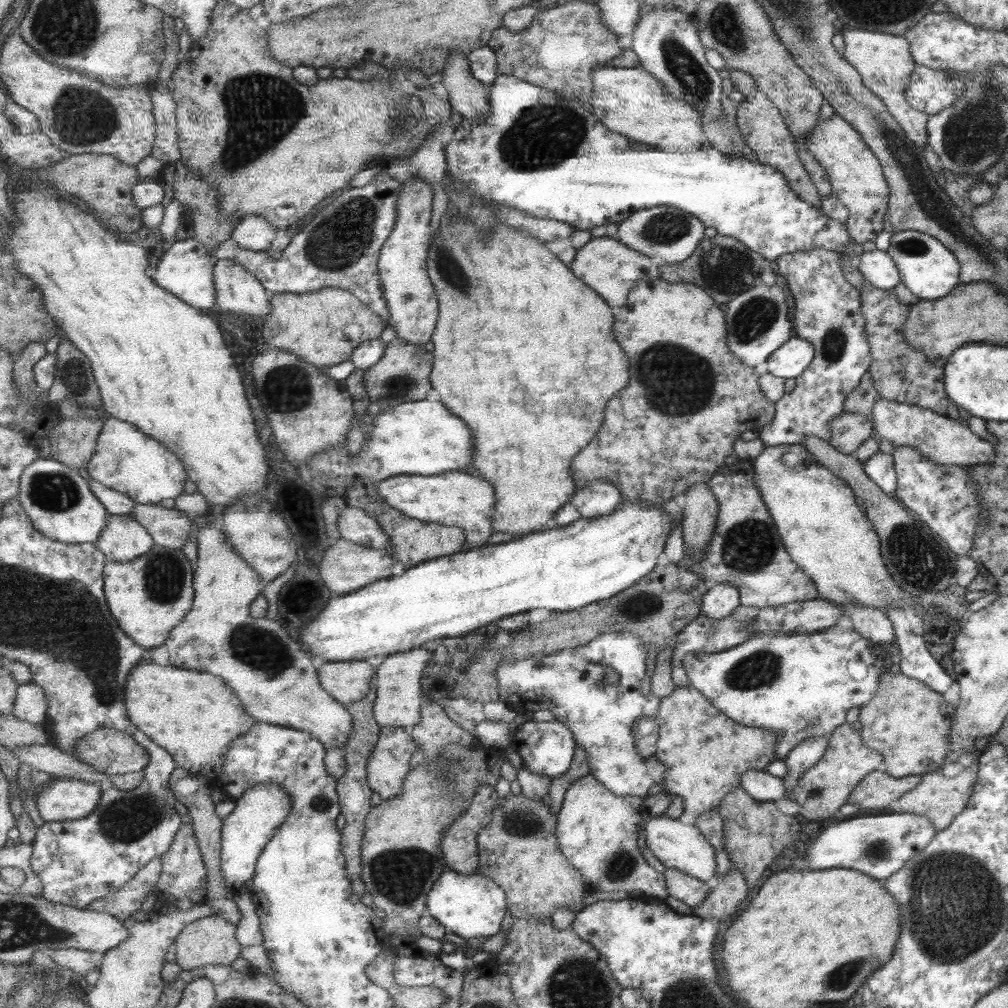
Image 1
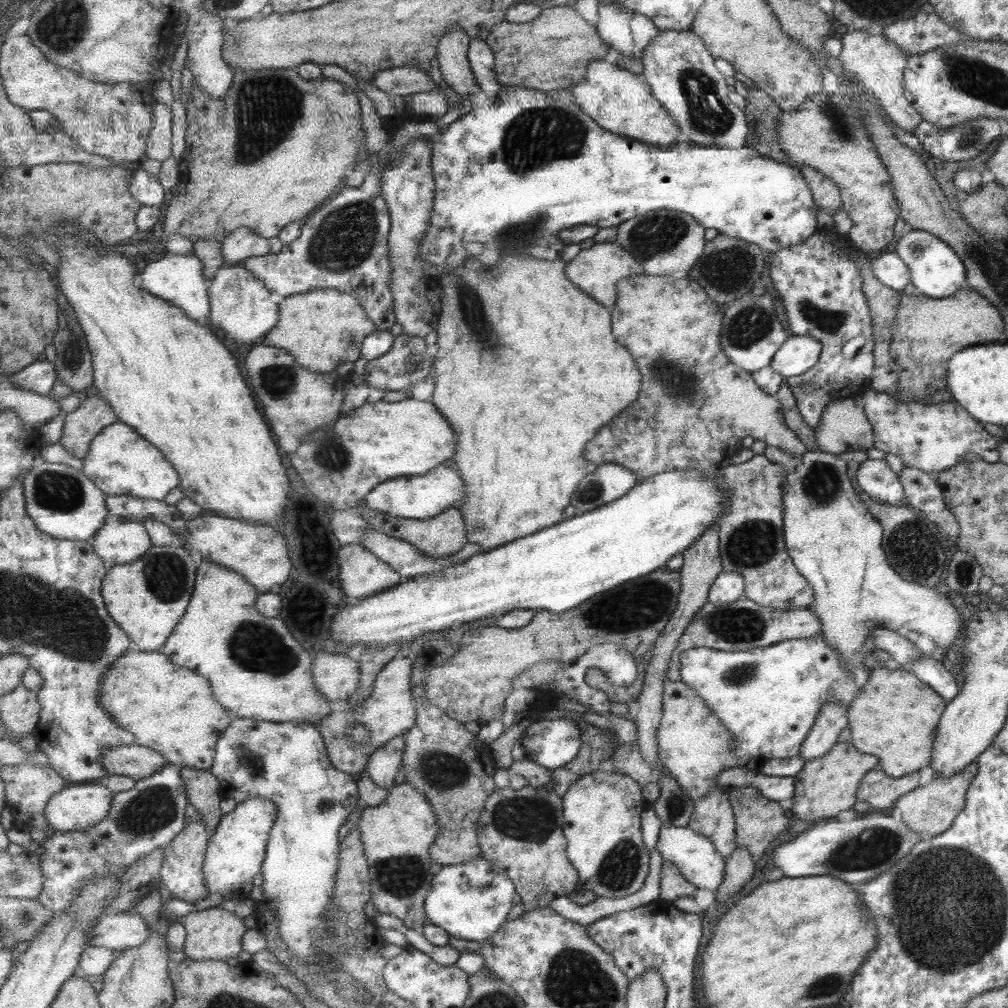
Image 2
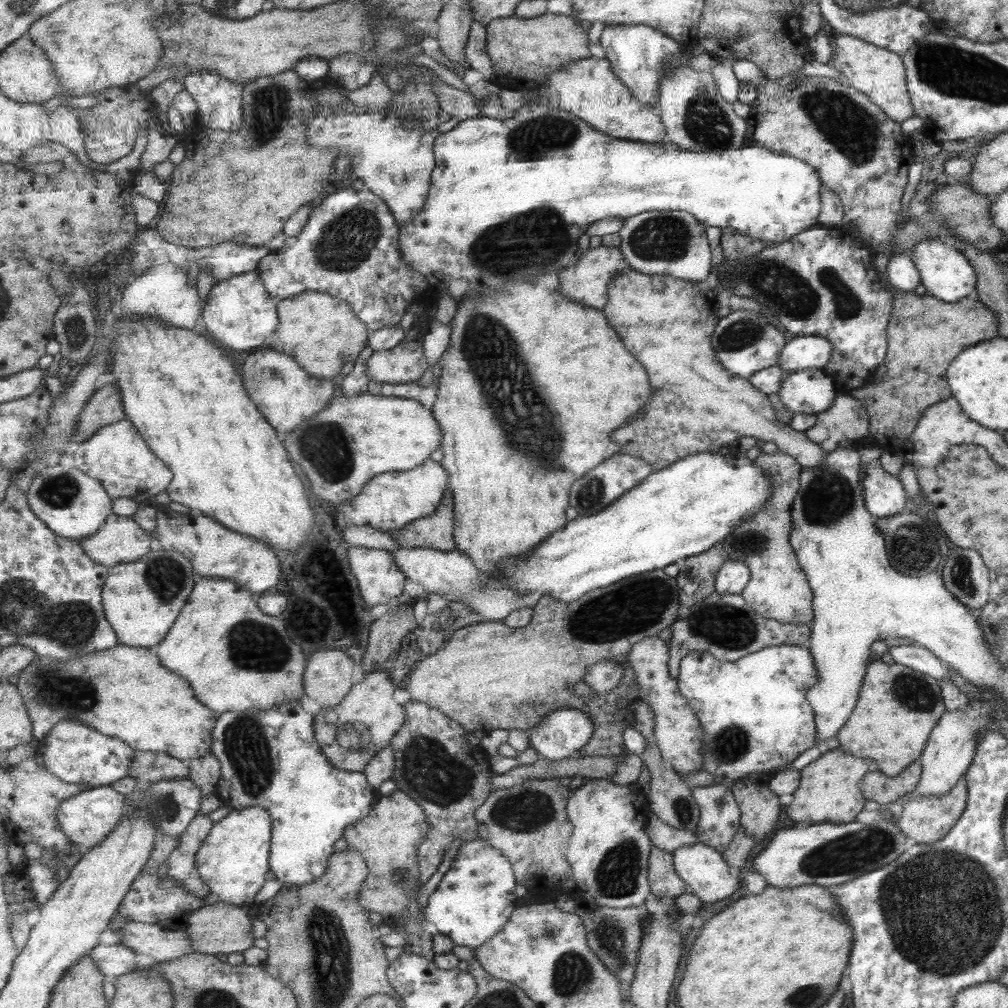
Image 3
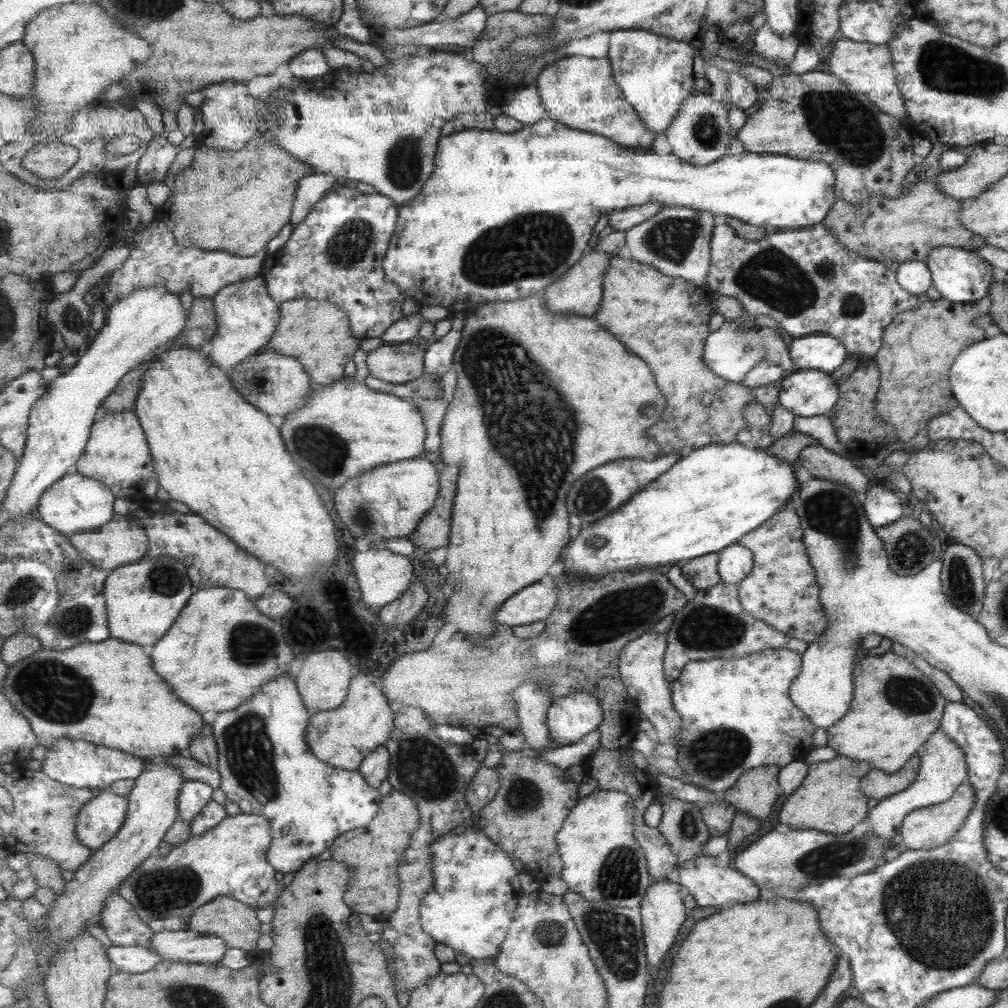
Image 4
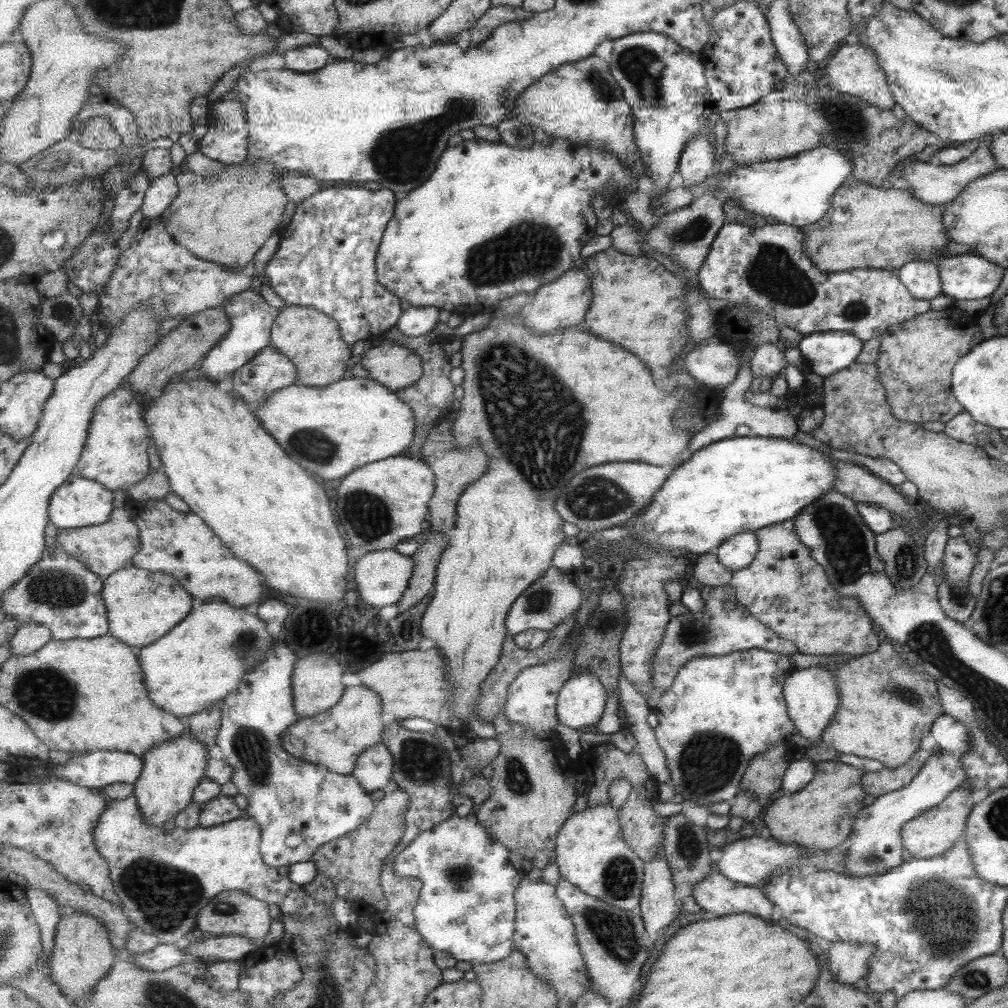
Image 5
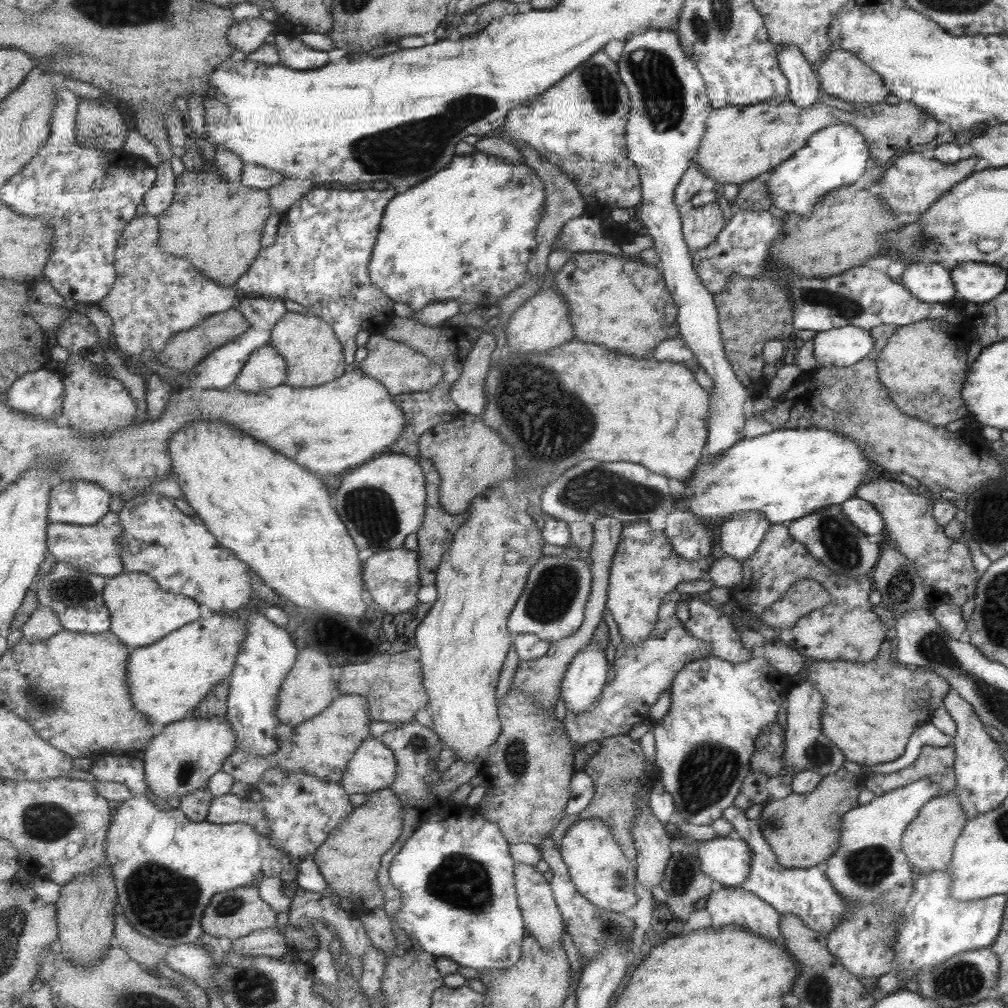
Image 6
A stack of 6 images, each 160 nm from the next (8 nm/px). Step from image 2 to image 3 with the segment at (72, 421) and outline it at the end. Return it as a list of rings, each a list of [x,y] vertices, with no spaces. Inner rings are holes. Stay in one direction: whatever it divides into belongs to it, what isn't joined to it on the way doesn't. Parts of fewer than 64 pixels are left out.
[[[114,381],[99,389],[83,407],[82,413],[78,416],[78,425],[74,428],[74,442],[84,443],[93,438],[93,435],[97,434],[99,429],[125,419],[126,409],[122,399],[122,390]]]

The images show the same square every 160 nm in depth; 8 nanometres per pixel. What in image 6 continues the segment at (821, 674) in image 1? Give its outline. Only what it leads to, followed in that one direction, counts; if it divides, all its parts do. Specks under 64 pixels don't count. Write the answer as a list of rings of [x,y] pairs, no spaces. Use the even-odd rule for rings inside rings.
[[[756,653],[753,657],[749,657],[746,661],[740,663],[727,662],[717,657],[694,659],[678,670],[678,674],[675,676],[673,684],[669,689],[669,711],[663,718],[653,722],[651,727],[655,738],[655,767],[657,774],[659,774],[660,784],[665,792],[672,796],[673,804],[679,810],[684,822],[694,824],[695,826],[711,825],[711,822],[722,816],[722,810],[729,808],[733,804],[734,798],[742,787],[742,782],[749,775],[750,759],[753,757],[757,736],[762,734],[768,725],[776,722],[779,706],[781,706],[785,698],[785,692],[783,692],[785,690],[785,682],[783,682],[782,674],[777,672],[766,659]]]

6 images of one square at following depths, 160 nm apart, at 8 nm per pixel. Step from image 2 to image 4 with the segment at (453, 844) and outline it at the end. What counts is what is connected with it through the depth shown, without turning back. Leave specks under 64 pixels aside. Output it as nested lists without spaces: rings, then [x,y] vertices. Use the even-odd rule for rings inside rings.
[[[403,706],[395,716],[395,729],[391,735],[390,741],[386,742],[387,749],[391,752],[392,763],[390,768],[390,777],[388,782],[394,791],[410,795],[416,803],[418,803],[421,811],[420,827],[412,837],[411,847],[403,856],[400,864],[400,877],[402,878],[399,908],[395,912],[388,913],[388,920],[381,922],[382,938],[392,948],[393,964],[396,976],[400,981],[394,980],[396,984],[395,990],[411,993],[415,988],[420,987],[429,978],[437,976],[442,972],[442,962],[438,959],[435,952],[438,942],[422,927],[422,904],[424,898],[429,894],[434,883],[434,854],[431,852],[431,845],[443,838],[446,834],[453,832],[459,825],[463,825],[466,829],[471,829],[476,824],[474,810],[470,807],[467,800],[467,791],[469,785],[473,783],[473,779],[478,770],[483,766],[482,762],[477,762],[475,758],[475,750],[469,745],[450,744],[441,740],[435,732],[435,722],[421,710],[421,707]]]

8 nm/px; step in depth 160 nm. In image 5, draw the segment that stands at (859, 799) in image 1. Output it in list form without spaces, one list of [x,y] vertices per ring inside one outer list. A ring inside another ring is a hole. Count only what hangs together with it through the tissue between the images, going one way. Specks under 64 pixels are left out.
[[[934,748],[932,752],[928,752],[919,749],[909,761],[897,768],[879,767],[877,772],[865,773],[861,781],[862,790],[866,794],[878,797],[882,794],[892,794],[895,790],[907,787],[927,760],[934,757],[937,752],[941,752],[941,750]]]

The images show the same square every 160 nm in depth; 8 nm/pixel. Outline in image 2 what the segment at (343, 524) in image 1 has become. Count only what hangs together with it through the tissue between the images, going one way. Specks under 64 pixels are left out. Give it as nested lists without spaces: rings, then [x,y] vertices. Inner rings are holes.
[[[373,526],[364,532],[360,544],[365,545],[408,579],[456,565],[459,561],[467,560],[484,550],[480,544],[469,543],[456,555],[434,558],[422,554],[414,544],[393,538]]]

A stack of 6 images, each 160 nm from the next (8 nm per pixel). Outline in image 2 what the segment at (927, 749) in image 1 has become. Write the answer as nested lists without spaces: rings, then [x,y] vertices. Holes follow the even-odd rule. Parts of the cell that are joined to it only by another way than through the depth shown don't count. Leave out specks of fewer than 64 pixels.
[[[872,661],[866,683],[848,706],[850,744],[862,754],[875,756],[879,764],[883,762],[881,771],[889,774],[890,778],[915,773],[919,768],[930,766],[933,738],[943,708],[946,708],[945,699],[908,669],[888,670]]]

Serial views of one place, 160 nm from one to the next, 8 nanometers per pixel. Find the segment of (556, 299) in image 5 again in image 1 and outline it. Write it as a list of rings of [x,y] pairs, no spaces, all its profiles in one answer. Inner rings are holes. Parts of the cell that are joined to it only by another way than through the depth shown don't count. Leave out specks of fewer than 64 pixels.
[[[601,237],[592,239],[581,247],[574,258],[571,270],[592,290],[602,296],[613,309],[625,307],[630,298],[631,291],[638,287],[640,281],[658,278],[659,265],[645,254],[632,250],[617,237]]]

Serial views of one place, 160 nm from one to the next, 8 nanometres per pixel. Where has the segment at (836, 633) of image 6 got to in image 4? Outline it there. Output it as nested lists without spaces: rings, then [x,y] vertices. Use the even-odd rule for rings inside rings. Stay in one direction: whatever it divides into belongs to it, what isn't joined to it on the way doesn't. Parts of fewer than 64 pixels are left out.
[[[796,498],[789,501],[769,520],[739,537],[738,544],[751,551],[753,568],[737,584],[742,609],[776,631],[809,644],[821,637],[829,625],[821,605],[819,586],[806,547],[796,509]]]

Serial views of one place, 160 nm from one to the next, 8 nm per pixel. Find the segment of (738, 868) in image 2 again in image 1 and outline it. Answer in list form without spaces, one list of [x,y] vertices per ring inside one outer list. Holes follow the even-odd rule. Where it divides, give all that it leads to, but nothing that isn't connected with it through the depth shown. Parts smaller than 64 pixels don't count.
[[[730,868],[725,874],[715,876],[710,893],[696,906],[692,913],[696,917],[711,917],[712,920],[727,920],[739,908],[739,904],[747,896],[747,885],[743,876],[735,868]]]

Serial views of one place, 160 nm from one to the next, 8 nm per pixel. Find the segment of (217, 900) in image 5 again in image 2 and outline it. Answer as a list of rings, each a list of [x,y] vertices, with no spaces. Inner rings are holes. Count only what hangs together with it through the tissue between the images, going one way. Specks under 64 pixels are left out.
[[[220,906],[213,907],[185,915],[180,921],[188,932],[183,950],[186,957],[197,961],[216,960],[225,963],[229,958],[239,957],[244,951],[243,939],[248,928],[244,919],[231,911]]]

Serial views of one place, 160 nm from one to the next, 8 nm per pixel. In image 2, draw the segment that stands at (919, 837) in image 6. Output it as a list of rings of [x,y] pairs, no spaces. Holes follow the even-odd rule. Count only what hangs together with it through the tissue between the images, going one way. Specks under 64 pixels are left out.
[[[976,761],[970,762],[961,773],[951,776],[951,778],[939,778],[934,774],[929,784],[921,786],[918,789],[911,790],[895,801],[895,808],[899,810],[901,820],[906,823],[912,831],[915,831],[924,839],[934,837],[950,828],[954,818],[961,813],[966,805],[966,793],[974,781],[977,773]]]

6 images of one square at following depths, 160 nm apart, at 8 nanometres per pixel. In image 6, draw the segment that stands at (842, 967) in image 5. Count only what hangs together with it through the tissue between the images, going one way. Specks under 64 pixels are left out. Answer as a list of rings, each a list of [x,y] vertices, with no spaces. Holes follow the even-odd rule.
[[[923,778],[911,785],[874,796],[868,803],[857,805],[842,816],[841,845],[833,857],[825,862],[825,873],[831,886],[852,906],[852,910],[843,922],[826,935],[826,946],[840,965],[859,978],[879,977],[894,967],[893,946],[897,938],[898,910],[909,900],[914,882],[911,864],[901,848],[902,833],[918,816],[919,809],[937,796],[937,784],[929,778]]]

